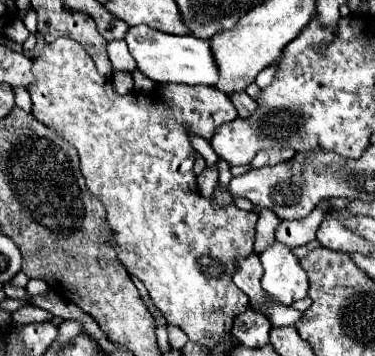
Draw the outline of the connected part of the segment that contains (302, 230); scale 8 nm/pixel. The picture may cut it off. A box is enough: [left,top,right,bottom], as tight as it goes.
[275,207,325,247]

